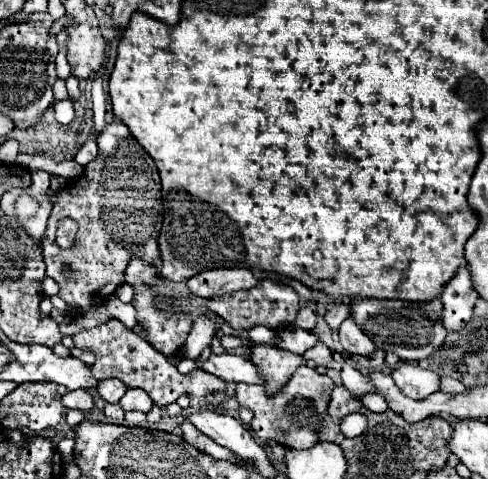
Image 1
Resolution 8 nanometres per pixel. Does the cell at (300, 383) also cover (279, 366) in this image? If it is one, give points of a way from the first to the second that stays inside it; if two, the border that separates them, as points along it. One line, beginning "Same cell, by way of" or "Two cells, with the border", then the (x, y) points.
Two cells, with the border (263, 386), (264, 392), (268, 396), (274, 397), (277, 393), (280, 393), (280, 390), (283, 390), (284, 386), (287, 386), (293, 373), (305, 363)

